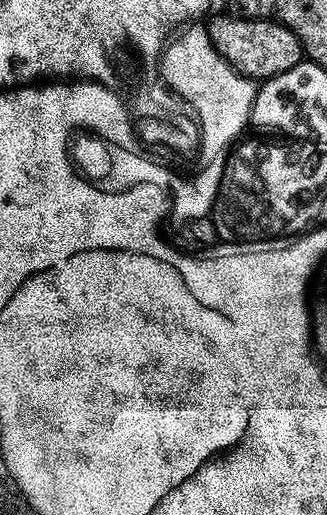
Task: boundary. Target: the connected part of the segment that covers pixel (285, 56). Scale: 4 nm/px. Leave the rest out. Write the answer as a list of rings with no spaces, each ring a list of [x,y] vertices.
[[[235,18],[214,20],[206,27],[206,34],[218,54],[240,74],[253,81],[267,81],[280,75],[291,75],[294,68],[305,62],[302,41],[290,28],[267,19]]]

